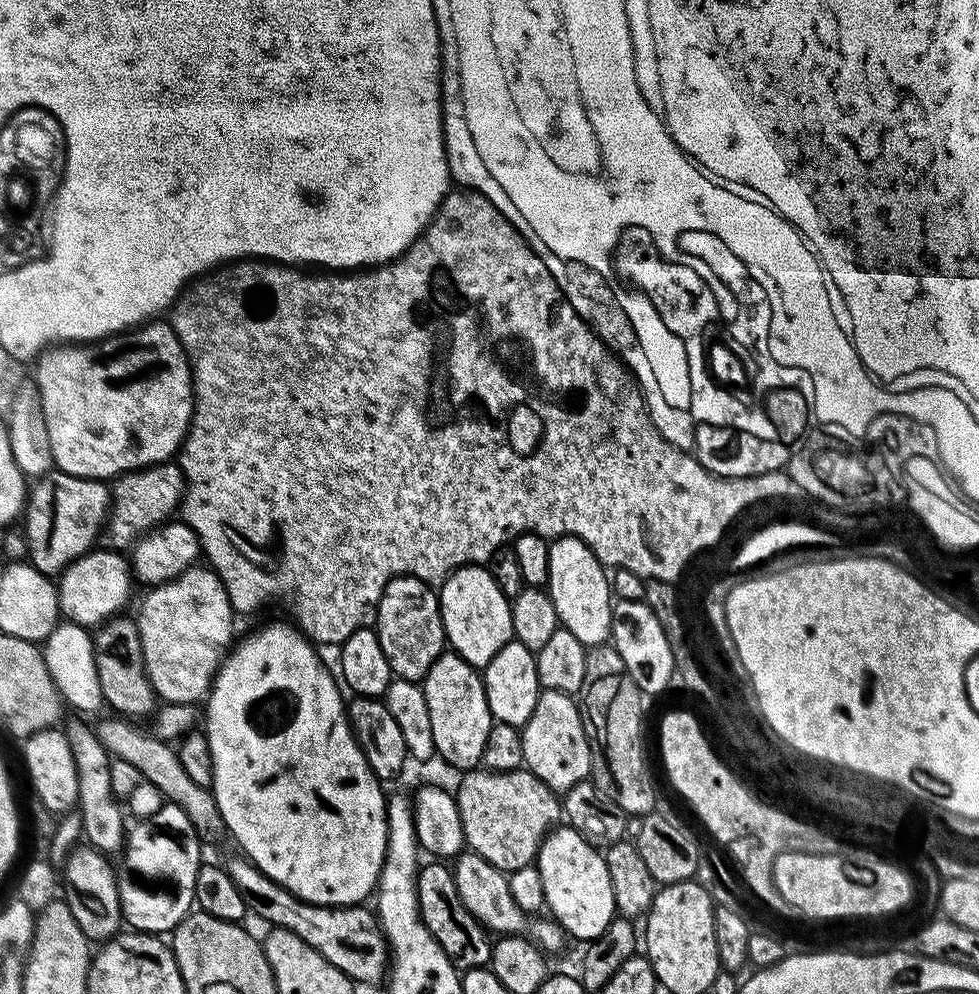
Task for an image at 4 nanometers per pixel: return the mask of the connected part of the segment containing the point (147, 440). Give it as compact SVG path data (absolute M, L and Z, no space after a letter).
M148 322L143 326L131 329L123 334L107 337L99 341L98 346L53 346L40 353L38 359L35 361L36 367L36 384L34 383L35 391L40 398L40 406L44 411L46 418L46 434L50 434L50 450L52 451L52 463L59 471L63 472L65 476L81 476L87 480L102 480L105 482L111 481L113 478L123 476L125 472L135 472L139 469L149 467L153 464L162 464L171 461L173 457L180 451L180 445L183 444L185 436L188 435L188 428L192 425L192 365L188 362L188 355L182 350L182 346L178 342L178 338L174 334L171 323L164 322L164 324L156 324L160 322Z

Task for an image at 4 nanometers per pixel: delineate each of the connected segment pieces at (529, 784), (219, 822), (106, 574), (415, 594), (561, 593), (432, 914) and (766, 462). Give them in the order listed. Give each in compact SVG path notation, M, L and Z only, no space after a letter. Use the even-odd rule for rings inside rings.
M468 770L461 776L464 777L461 778L460 785L454 788L454 795L458 814L462 818L465 845L482 858L486 858L486 862L490 862L490 866L494 866L499 872L511 874L529 867L540 853L540 843L561 819L562 804L557 793L548 788L546 782L538 779L533 772L527 770L514 772Z
M112 718L116 720L104 720L100 725L95 725L94 731L96 737L102 742L102 746L106 751L117 760L125 760L131 765L136 766L141 772L143 779L147 783L153 784L159 790L161 797L167 803L177 804L186 812L186 817L190 818L193 823L194 830L200 838L206 836L220 836L225 835L226 829L224 826L224 819L218 810L218 802L213 798L211 791L202 786L198 786L198 782L194 782L187 776L186 770L182 770L182 762L180 761L179 751L169 741L160 740L158 737L149 734L147 731L138 732L132 725L122 718Z
M92 550L77 557L58 576L61 613L73 624L99 626L117 615L128 600L130 564L116 550Z
M396 576L380 593L374 608L374 631L392 668L393 677L423 681L434 662L446 650L446 637L440 613L440 597L429 581L413 576Z
M562 536L549 543L546 591L554 602L561 625L570 630L578 642L585 646L600 646L603 640L605 643L611 637L614 597L609 573L600 559L577 536Z
M428 862L416 875L416 893L418 906L424 925L434 934L438 946L452 959L457 969L483 968L491 965L493 941L488 940L489 933L462 902L458 886L452 877L452 868L444 862ZM432 863L432 864L428 864Z
M709 424L696 425L691 451L694 453L696 461L706 471L727 480L758 478L762 474L783 472L794 455L793 449L778 439L771 440L755 434L739 432L733 428L710 426Z

